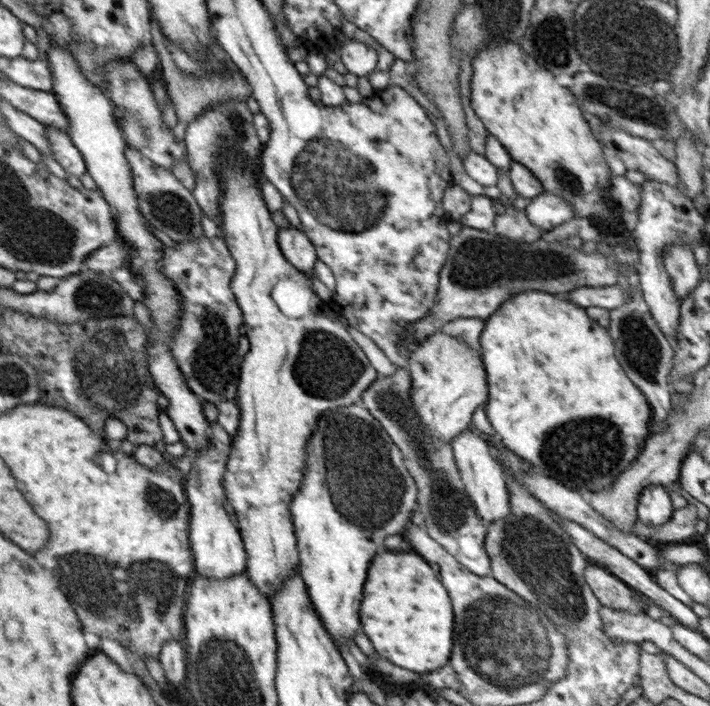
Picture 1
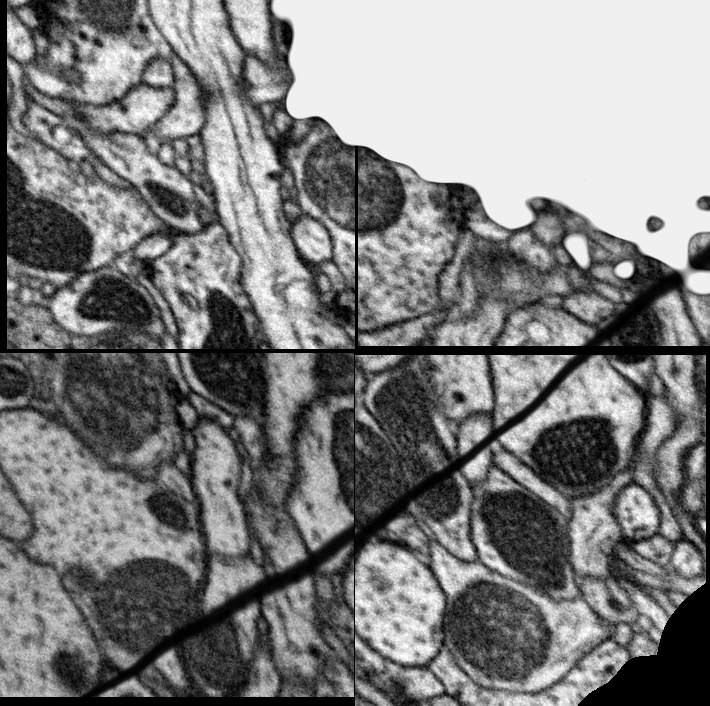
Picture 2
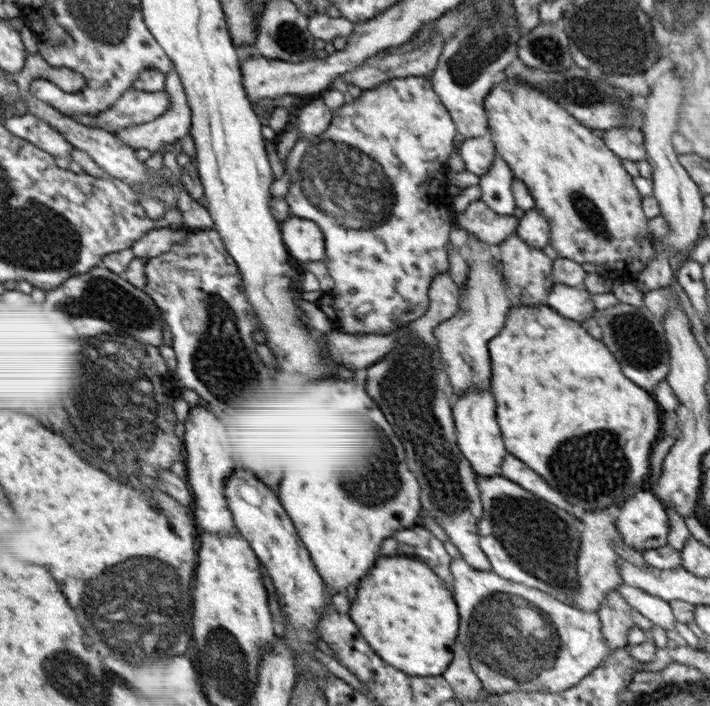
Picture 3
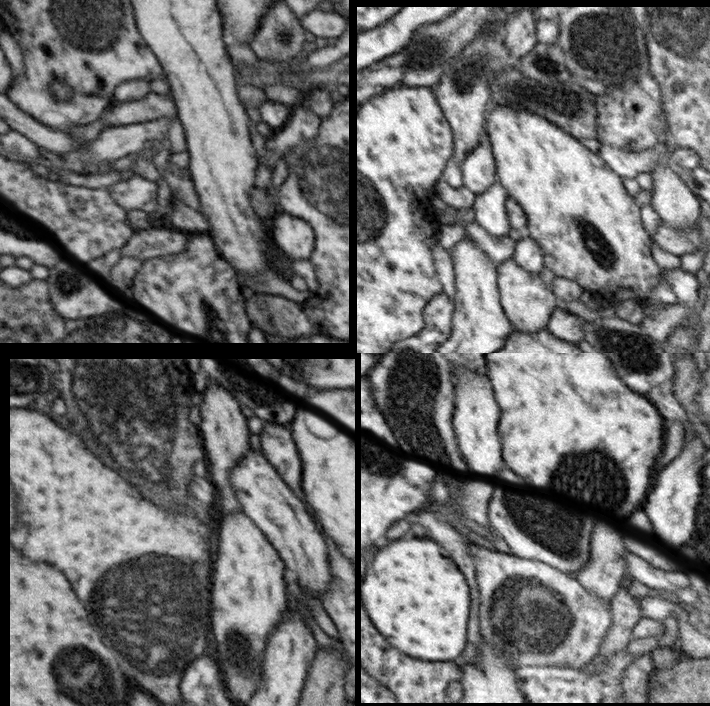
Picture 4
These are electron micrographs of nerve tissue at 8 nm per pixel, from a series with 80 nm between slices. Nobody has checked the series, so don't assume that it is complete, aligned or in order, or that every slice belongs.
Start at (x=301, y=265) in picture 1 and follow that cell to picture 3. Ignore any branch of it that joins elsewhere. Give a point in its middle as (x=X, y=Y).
(x=304, y=239)

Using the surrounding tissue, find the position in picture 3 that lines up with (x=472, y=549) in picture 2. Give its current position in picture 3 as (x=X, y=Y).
(x=484, y=558)

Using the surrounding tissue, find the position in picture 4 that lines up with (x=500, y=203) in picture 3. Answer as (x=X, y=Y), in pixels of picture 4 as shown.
(x=496, y=221)

